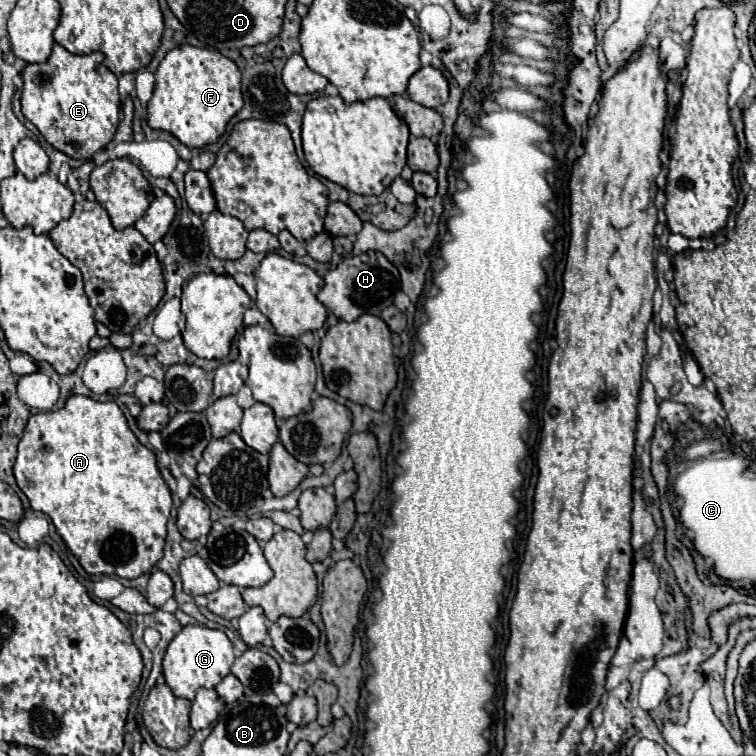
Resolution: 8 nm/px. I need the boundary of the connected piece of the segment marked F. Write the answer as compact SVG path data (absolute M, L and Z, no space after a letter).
M187 44L167 52L159 64L153 98L147 104L147 124L153 130L173 134L187 148L203 148L223 136L227 122L241 108L241 72L237 64L217 50Z

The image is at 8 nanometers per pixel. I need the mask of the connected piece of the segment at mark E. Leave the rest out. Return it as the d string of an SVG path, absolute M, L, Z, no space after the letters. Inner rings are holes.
M55 44L49 60L45 64L27 64L23 70L23 90L21 90L21 112L37 126L43 138L63 154L79 160L91 160L95 152L103 150L115 136L119 124L119 92L117 76L105 66L105 56L93 52L89 56L77 56L67 52L63 46Z

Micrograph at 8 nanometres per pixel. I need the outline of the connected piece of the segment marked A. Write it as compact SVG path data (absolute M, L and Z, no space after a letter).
M75 394L61 410L33 414L19 442L13 472L31 508L53 520L57 534L87 574L137 578L161 560L171 516L171 491L157 470L155 454L137 440L115 402L97 402Z

